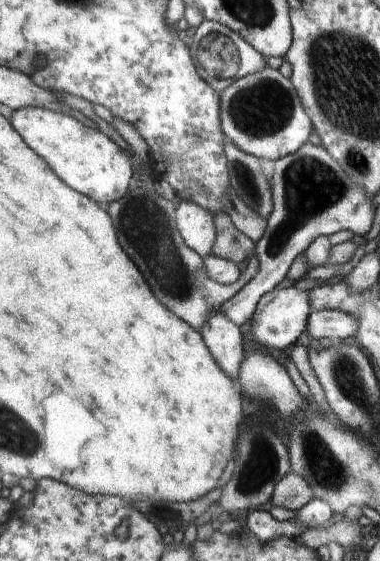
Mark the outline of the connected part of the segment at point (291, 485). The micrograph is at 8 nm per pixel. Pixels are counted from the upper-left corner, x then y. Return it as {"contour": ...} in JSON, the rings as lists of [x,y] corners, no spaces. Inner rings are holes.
{"contour":[[[289,471],[281,481],[278,481],[271,495],[272,505],[295,511],[305,507],[313,498],[311,485],[303,477],[299,477],[295,471]]]}

